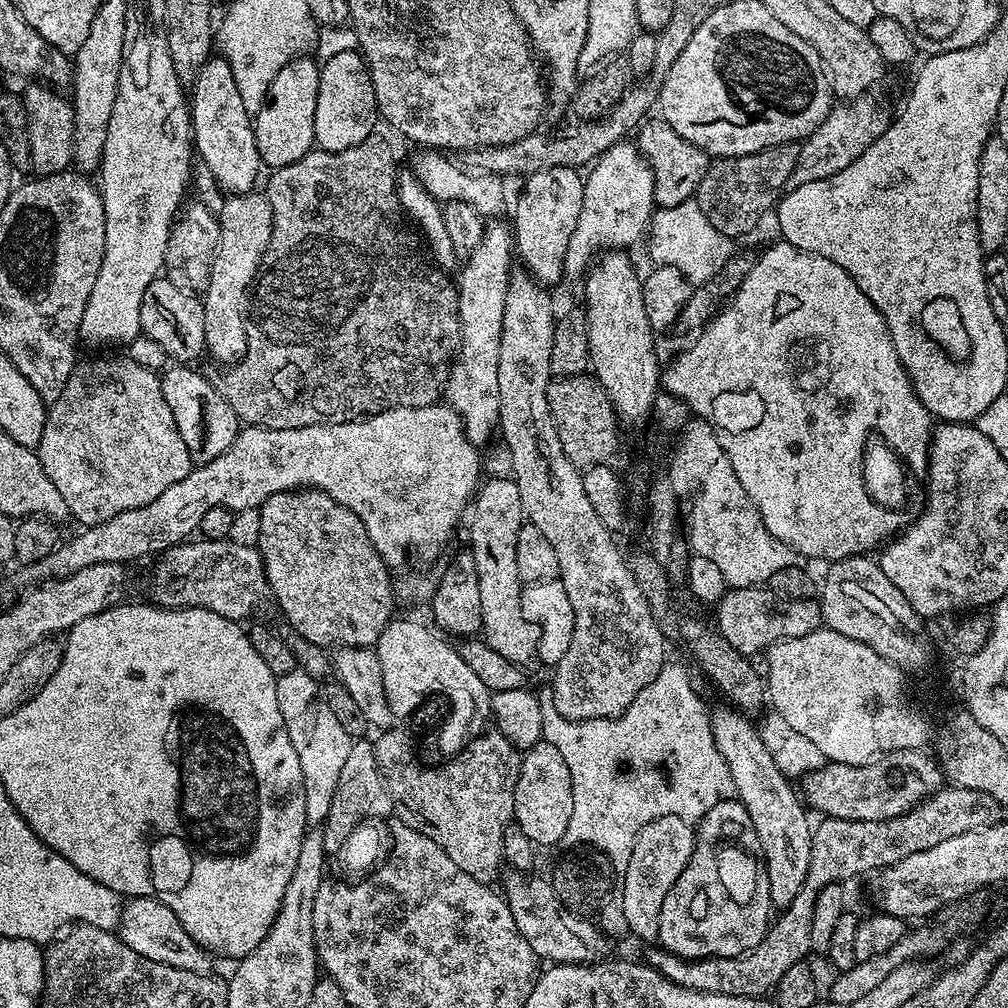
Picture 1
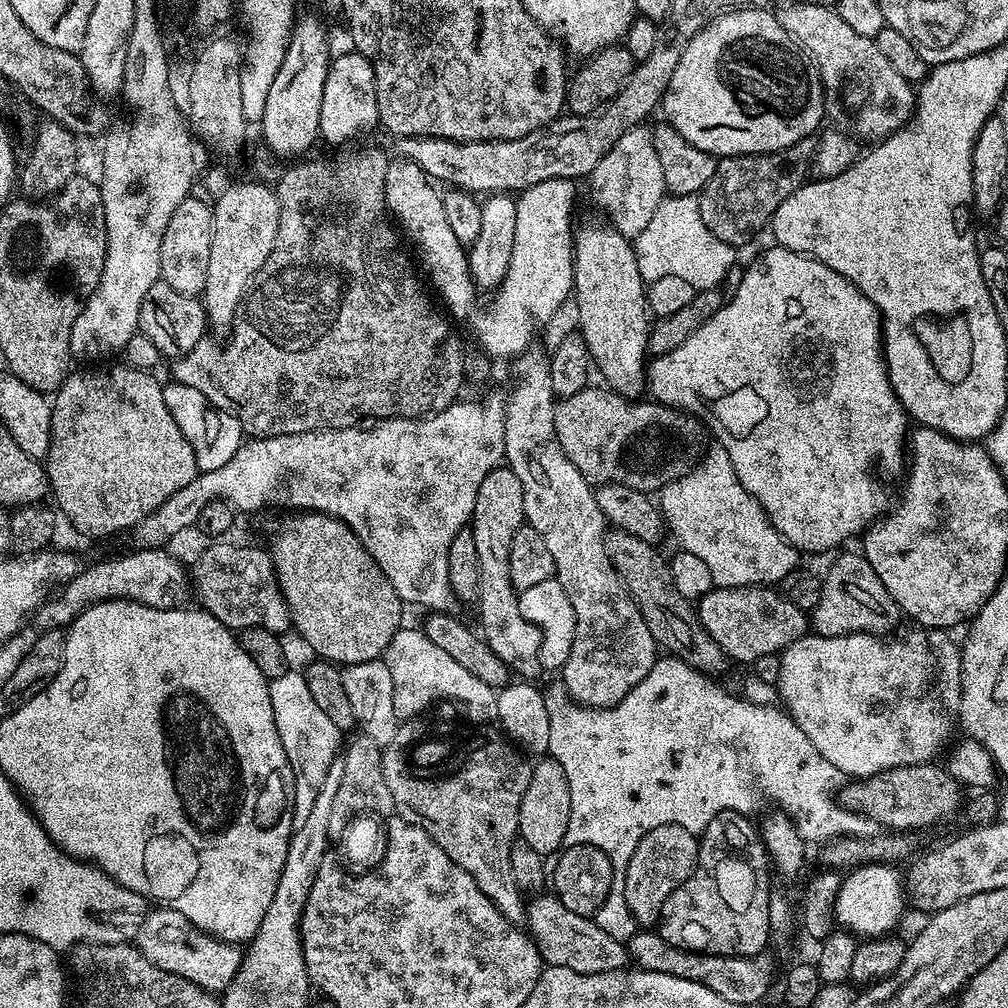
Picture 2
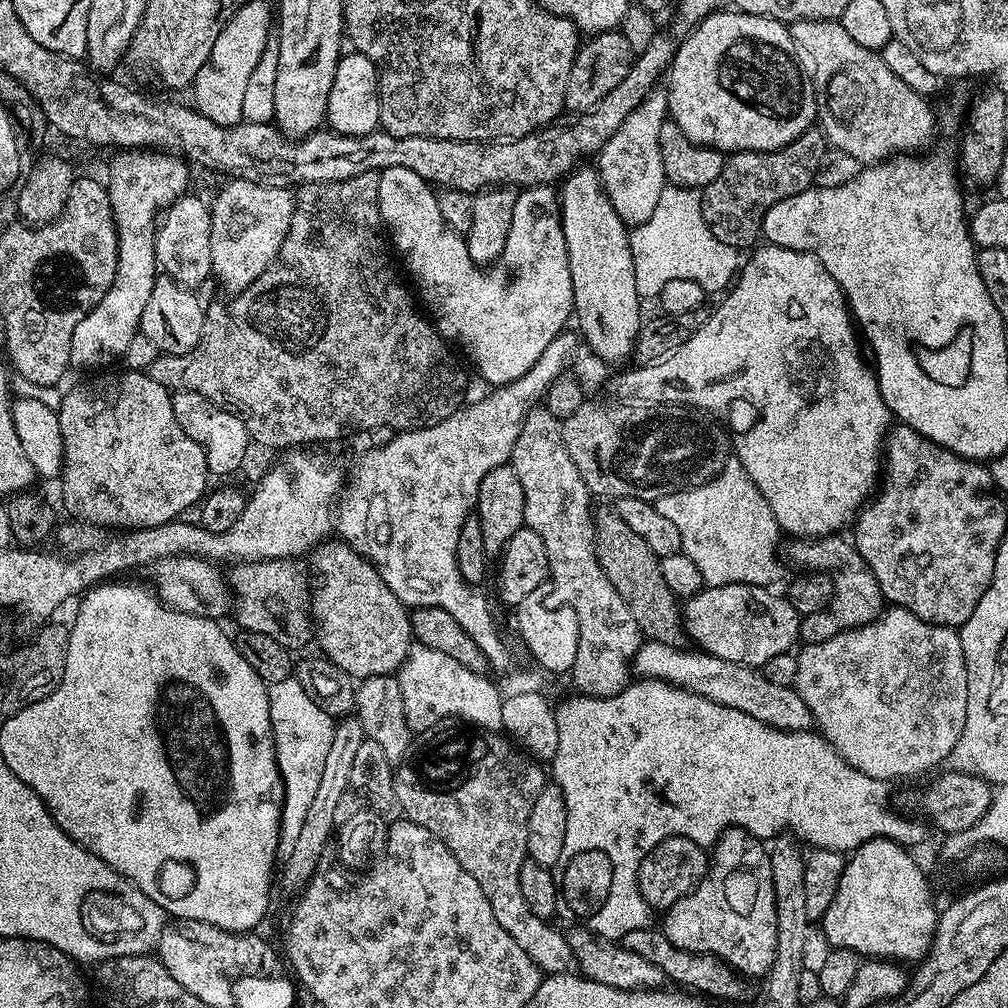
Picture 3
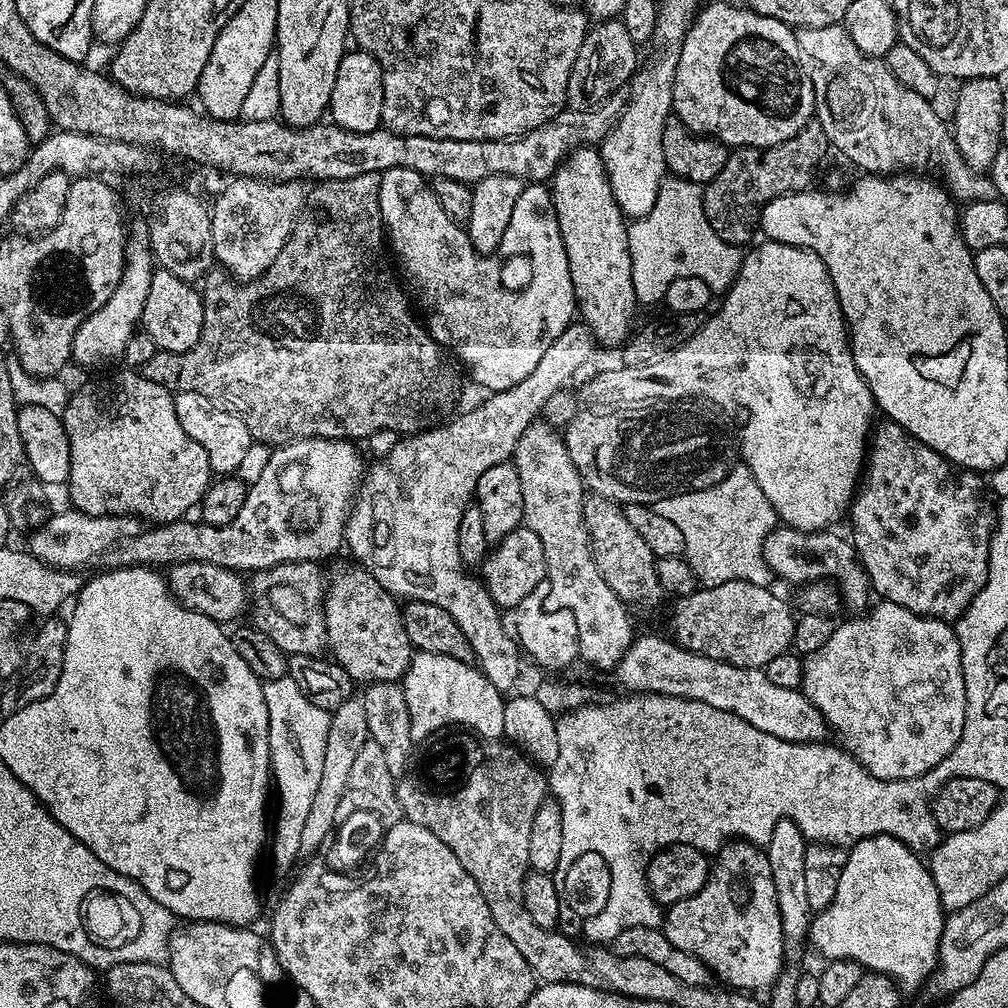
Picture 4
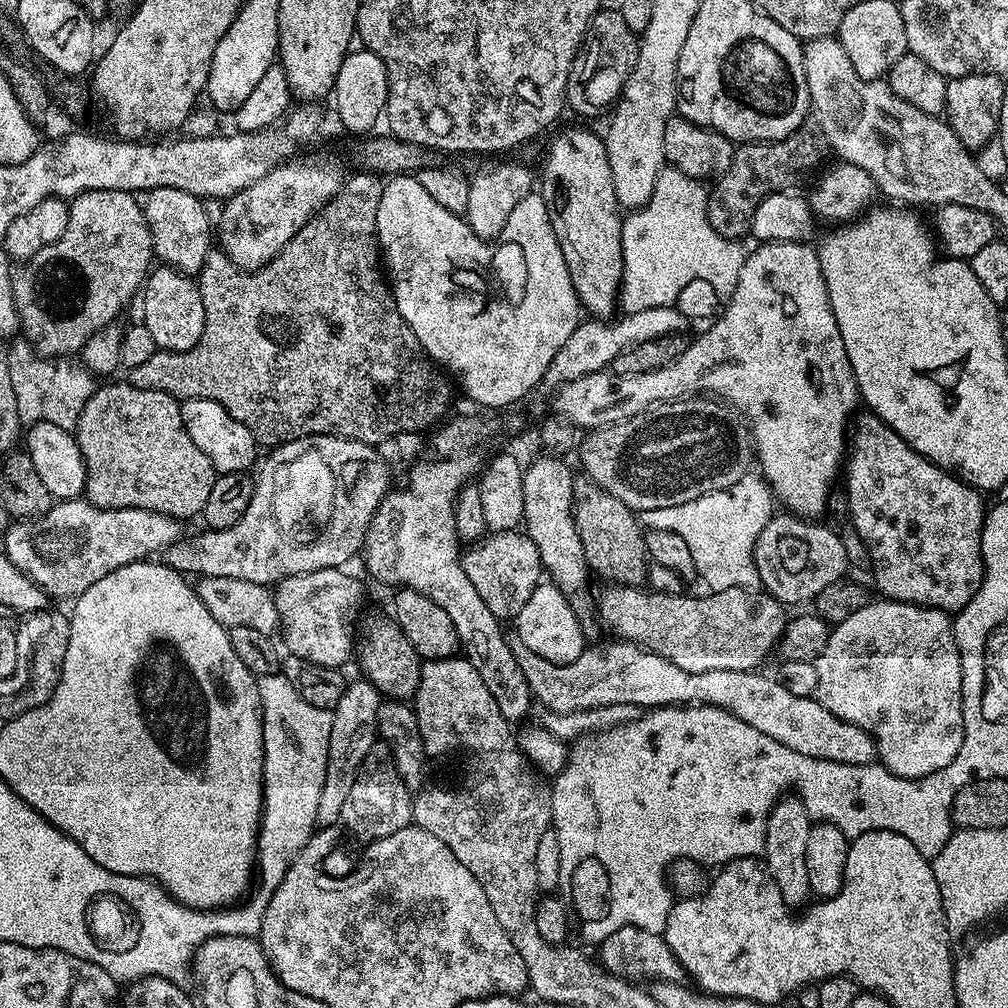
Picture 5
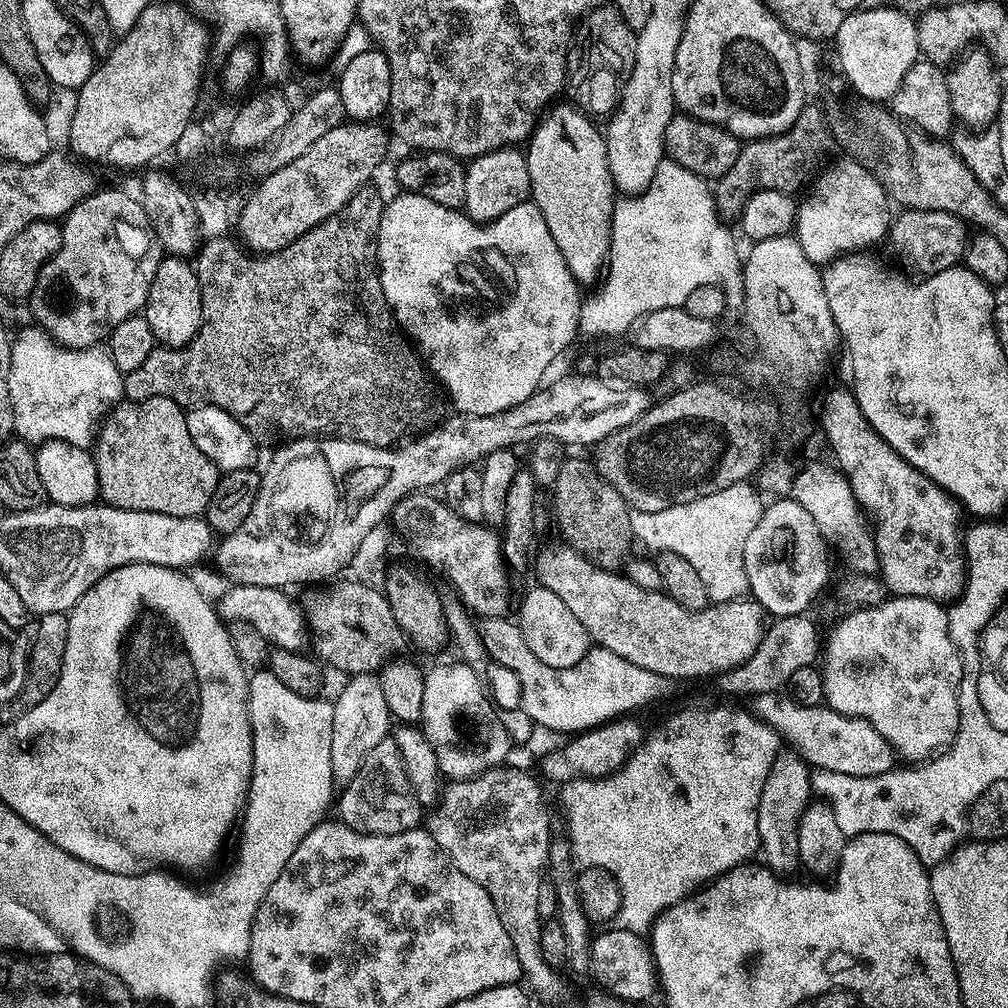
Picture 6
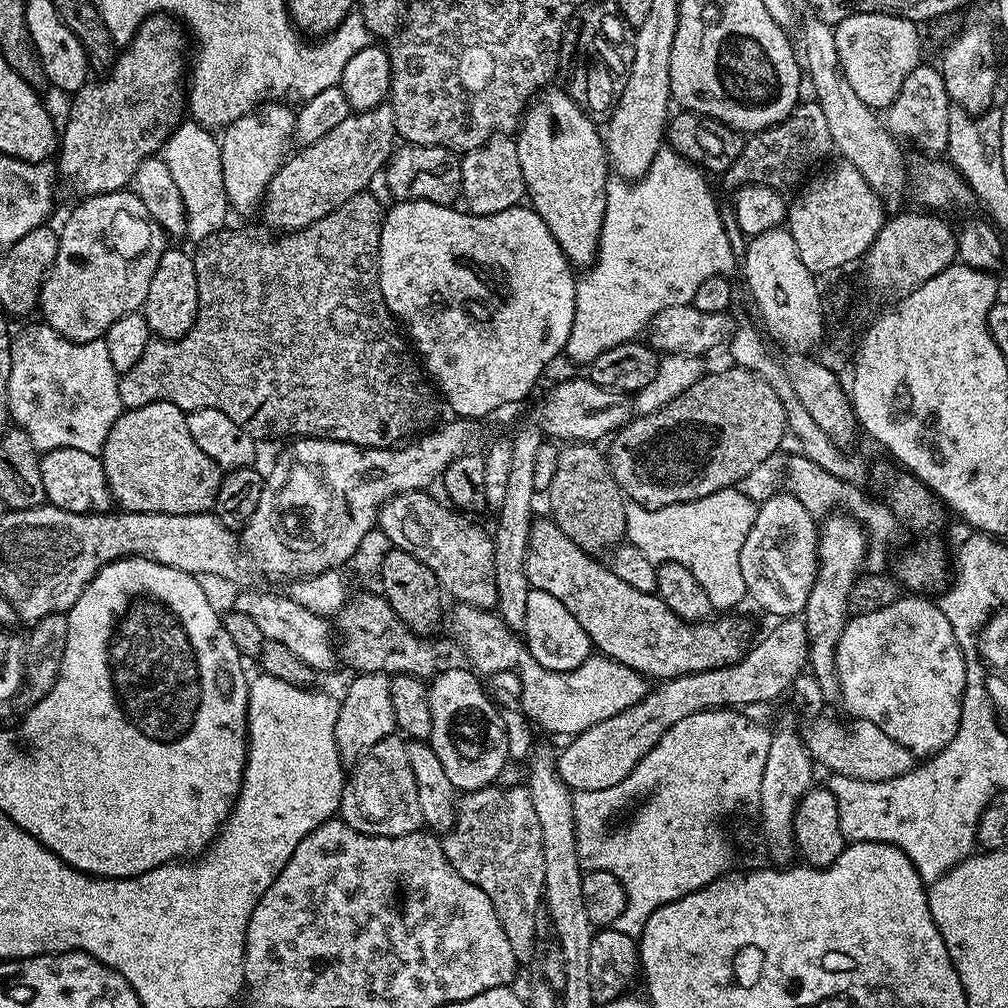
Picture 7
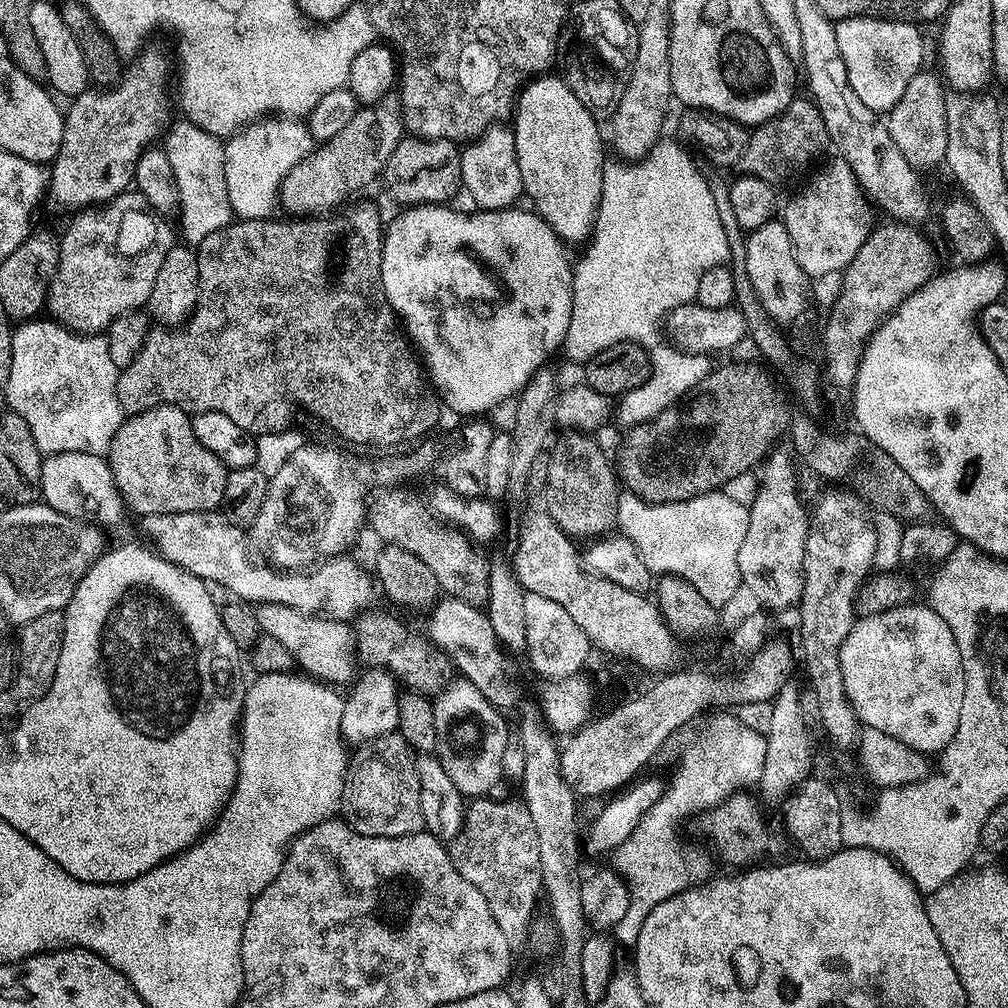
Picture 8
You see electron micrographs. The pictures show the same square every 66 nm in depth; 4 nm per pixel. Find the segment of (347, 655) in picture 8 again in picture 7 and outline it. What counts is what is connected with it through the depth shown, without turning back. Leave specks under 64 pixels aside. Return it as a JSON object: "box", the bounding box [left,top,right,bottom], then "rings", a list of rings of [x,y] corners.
{"box":[235,592,338,674],"rings":[[[240,592],[236,596],[235,611],[246,614],[258,622],[265,641],[282,642],[290,648],[307,666],[322,674],[327,668],[338,664],[338,652],[334,647],[334,632],[328,629],[329,621],[305,608],[299,599],[290,600],[286,596],[275,596],[272,592]]]}

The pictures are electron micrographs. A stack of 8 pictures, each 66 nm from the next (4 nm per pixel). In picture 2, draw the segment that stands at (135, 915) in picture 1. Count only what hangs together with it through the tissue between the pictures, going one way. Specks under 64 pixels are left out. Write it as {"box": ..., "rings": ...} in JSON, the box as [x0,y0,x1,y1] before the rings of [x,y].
{"box":[134,906,245,994],"rings":[[[156,906],[145,915],[144,920],[140,923],[140,929],[136,931],[134,944],[140,949],[142,956],[148,960],[153,968],[160,968],[164,972],[178,975],[188,982],[196,983],[197,986],[204,988],[213,994],[223,993],[230,985],[233,978],[238,974],[240,964],[244,961],[245,953],[239,944],[228,944],[225,940],[219,940],[216,936],[211,936],[209,932],[204,932],[198,926],[190,922],[178,910]]]}

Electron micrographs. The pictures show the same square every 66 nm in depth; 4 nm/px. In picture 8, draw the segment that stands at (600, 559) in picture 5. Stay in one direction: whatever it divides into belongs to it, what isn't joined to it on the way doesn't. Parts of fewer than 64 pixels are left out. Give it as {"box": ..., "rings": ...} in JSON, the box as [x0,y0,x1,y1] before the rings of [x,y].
{"box":[542,430,622,538],"rings":[[[580,430],[565,431],[552,445],[550,455],[547,457],[548,473],[546,474],[546,490],[542,493],[545,504],[543,507],[548,516],[554,518],[554,522],[558,522],[561,530],[573,538],[579,538],[579,536],[600,538],[617,527],[618,498],[622,491],[618,483],[618,472],[613,461],[612,464],[608,461],[607,454],[600,449],[599,442],[592,436],[595,435],[585,434]]]}

